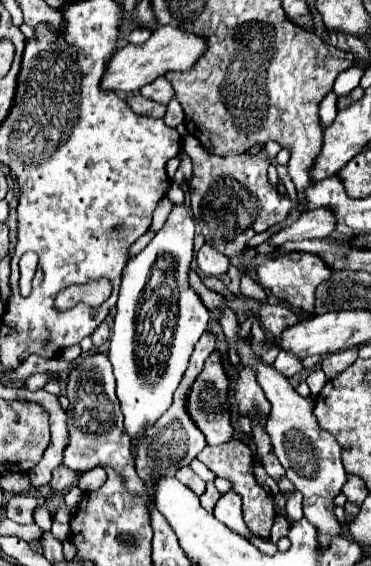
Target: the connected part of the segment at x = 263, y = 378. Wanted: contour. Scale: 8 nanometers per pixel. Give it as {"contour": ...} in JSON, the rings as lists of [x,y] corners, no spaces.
{"contour":[[[190,269],[188,277],[190,277],[190,287],[196,291],[196,295],[200,295],[206,309],[220,323],[224,337],[228,341],[228,347],[230,349],[234,347],[238,351],[242,365],[254,369],[256,379],[266,393],[266,399],[272,403],[272,411],[266,419],[264,429],[272,439],[276,457],[280,459],[282,467],[286,469],[286,477],[294,483],[296,491],[300,491],[304,495],[304,517],[316,527],[316,533],[320,539],[320,549],[328,547],[328,541],[342,537],[342,525],[338,523],[338,519],[334,515],[334,497],[340,493],[340,489],[346,481],[346,471],[344,471],[342,461],[340,461],[340,445],[336,443],[336,439],[332,439],[332,435],[328,435],[328,431],[324,431],[316,423],[314,399],[298,395],[294,391],[294,387],[290,385],[290,381],[284,375],[280,375],[272,365],[266,365],[260,357],[256,357],[248,339],[238,335],[240,323],[238,323],[236,313],[226,305],[226,299],[220,293],[208,289],[202,283],[202,277],[194,269]]]}

